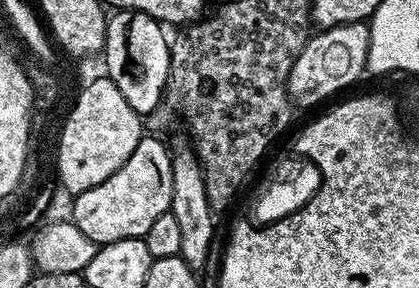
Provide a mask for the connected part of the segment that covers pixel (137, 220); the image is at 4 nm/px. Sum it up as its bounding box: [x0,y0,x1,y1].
[71,137,173,245]

